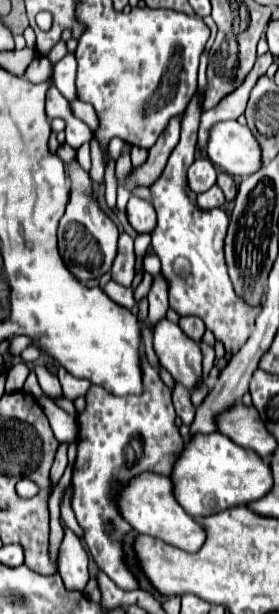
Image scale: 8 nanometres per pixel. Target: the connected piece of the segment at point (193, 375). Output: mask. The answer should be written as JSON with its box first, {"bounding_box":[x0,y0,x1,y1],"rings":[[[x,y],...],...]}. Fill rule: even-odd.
{"bounding_box":[153,317,201,391],"rings":[[[163,317],[153,325],[153,349],[159,363],[173,375],[175,381],[183,383],[187,389],[195,391],[201,377],[201,349],[191,341],[179,325]]]}

